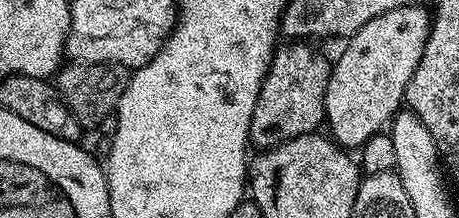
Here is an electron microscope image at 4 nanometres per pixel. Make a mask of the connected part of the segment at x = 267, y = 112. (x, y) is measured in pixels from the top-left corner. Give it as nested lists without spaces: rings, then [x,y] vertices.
[[[290,40],[287,46],[279,45],[274,52],[274,59],[270,61],[268,72],[264,76],[264,84],[260,88],[260,96],[256,100],[256,108],[252,112],[250,125],[249,145],[255,146],[255,151],[271,150],[293,138],[305,134],[313,134],[326,120],[326,93],[328,80],[332,69],[331,59],[325,58],[318,50],[313,50],[313,45],[302,40]]]

